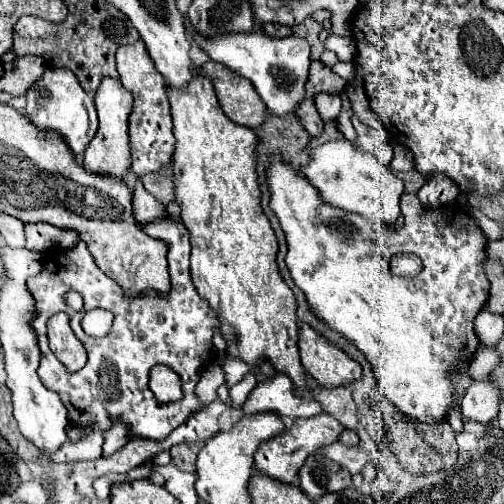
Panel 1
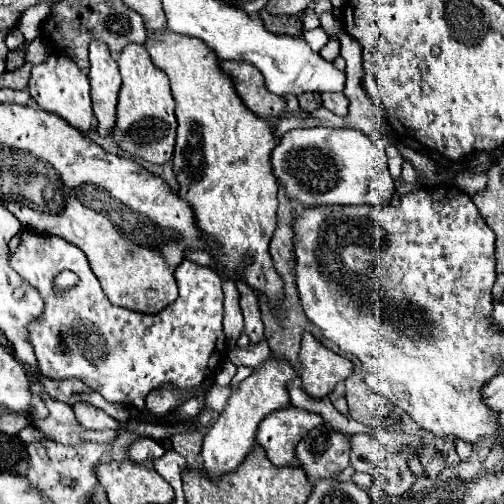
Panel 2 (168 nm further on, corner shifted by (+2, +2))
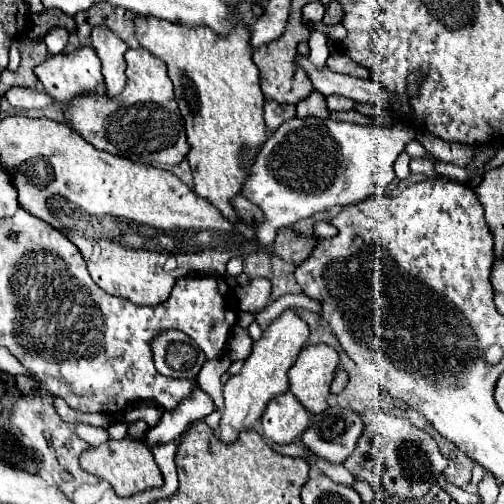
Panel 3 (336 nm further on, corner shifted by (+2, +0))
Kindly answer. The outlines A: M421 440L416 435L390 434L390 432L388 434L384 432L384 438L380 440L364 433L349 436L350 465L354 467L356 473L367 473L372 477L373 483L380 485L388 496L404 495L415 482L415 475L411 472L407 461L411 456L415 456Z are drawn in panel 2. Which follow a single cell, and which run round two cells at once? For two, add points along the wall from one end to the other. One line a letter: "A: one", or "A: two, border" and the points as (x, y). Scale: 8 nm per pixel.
A: one

